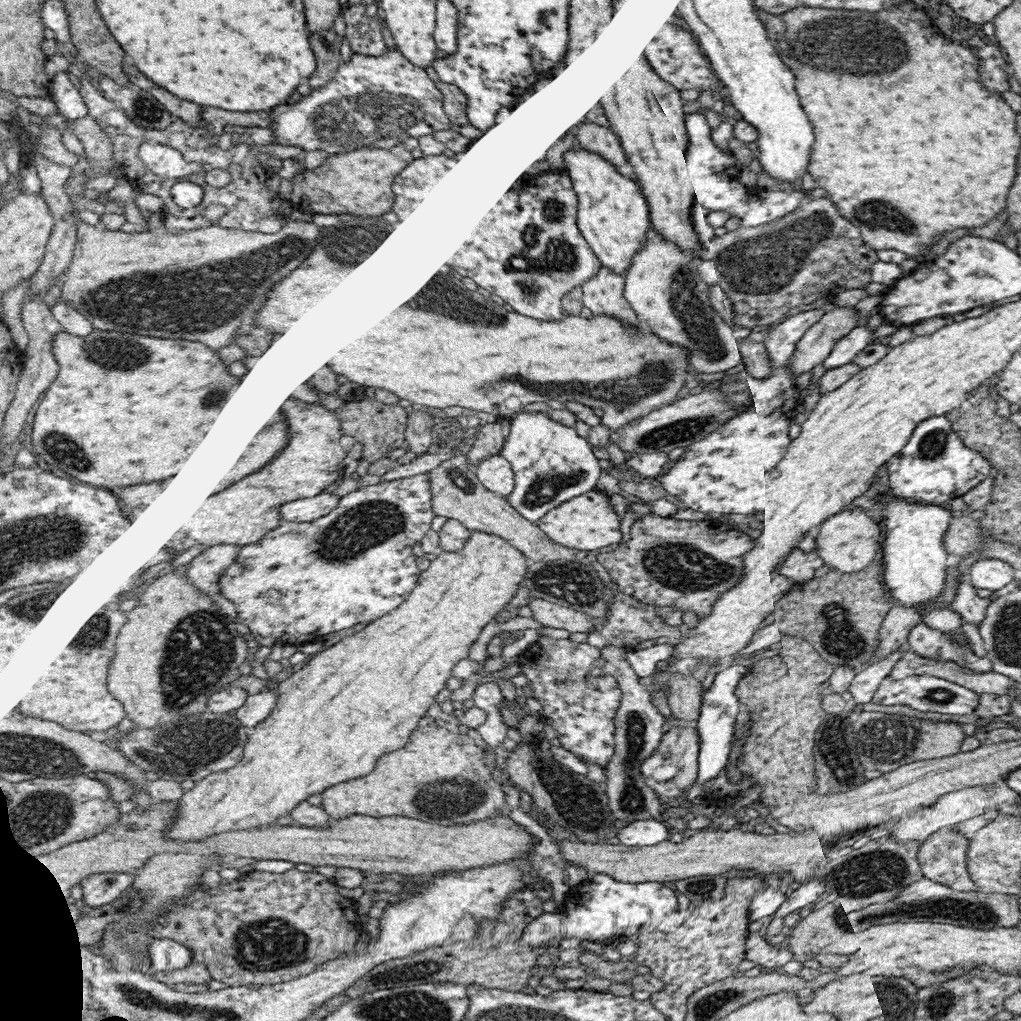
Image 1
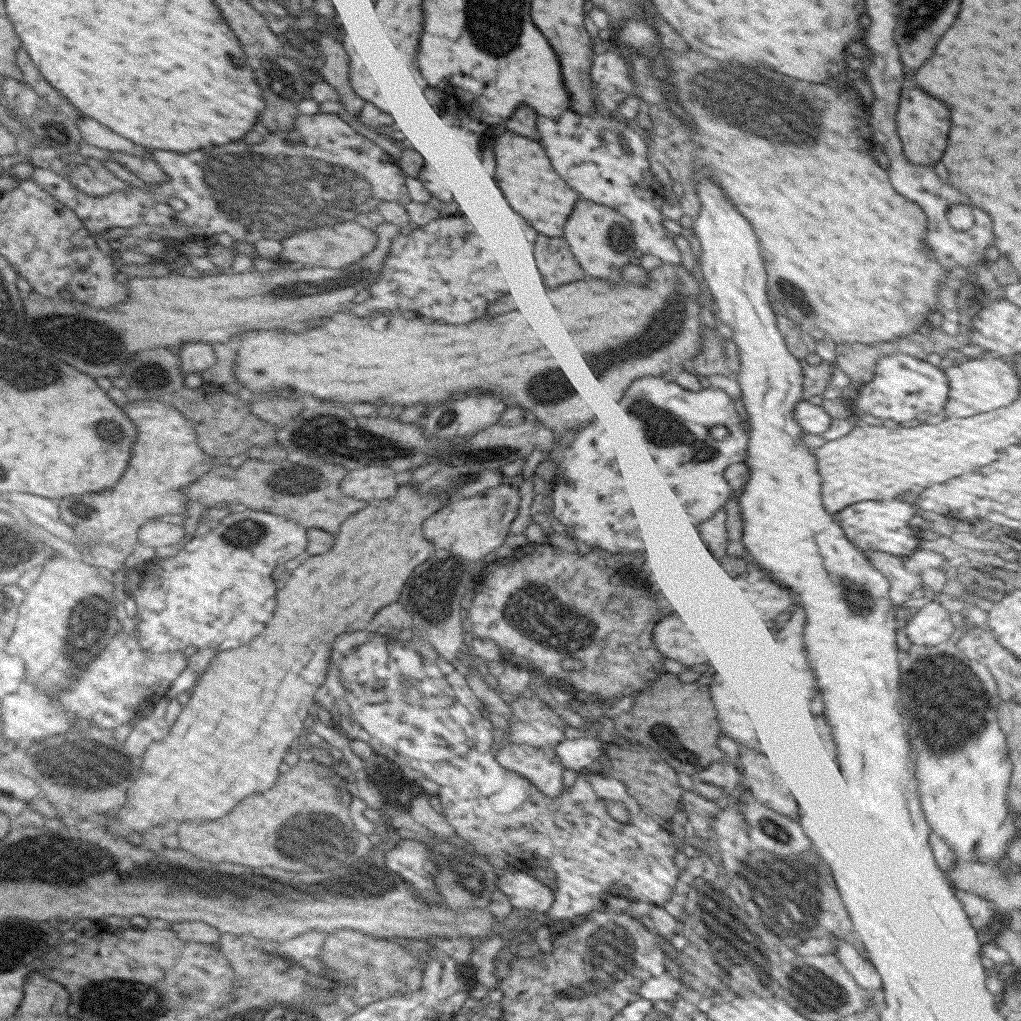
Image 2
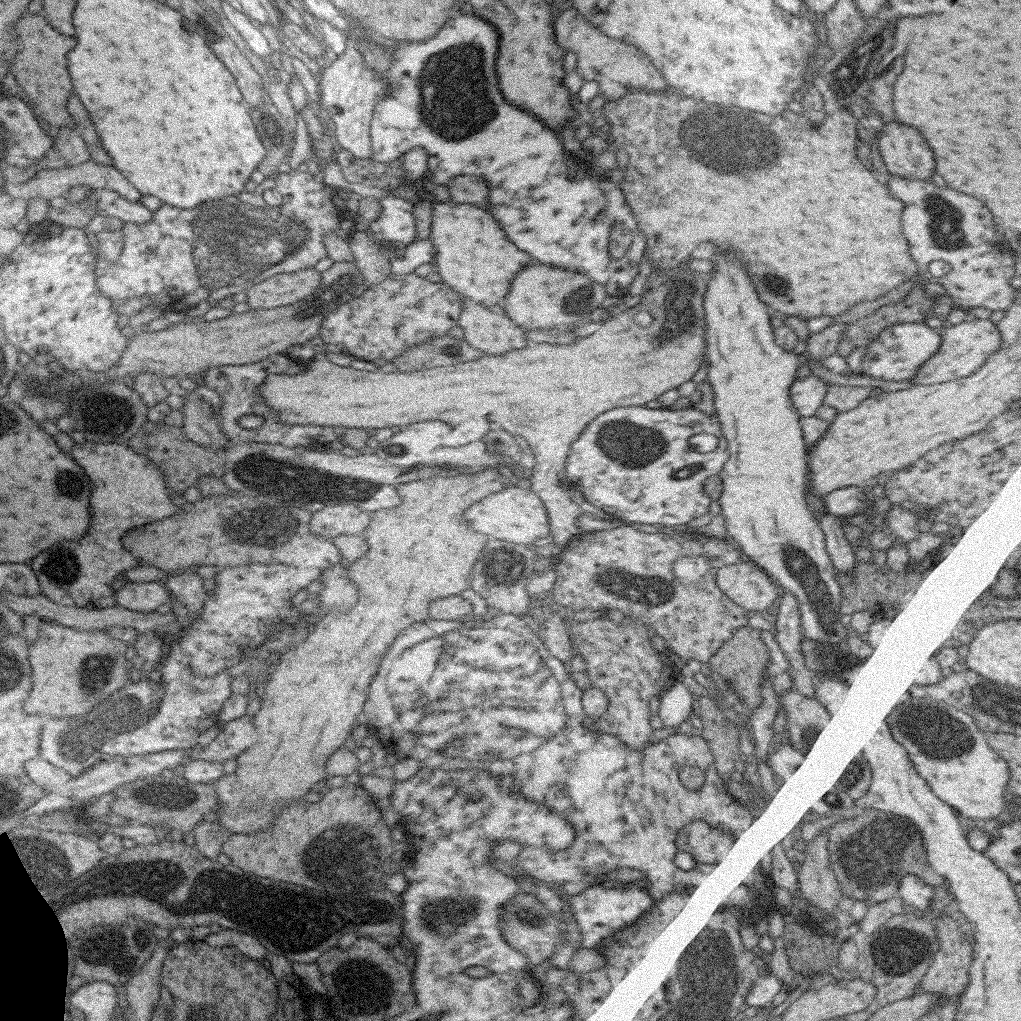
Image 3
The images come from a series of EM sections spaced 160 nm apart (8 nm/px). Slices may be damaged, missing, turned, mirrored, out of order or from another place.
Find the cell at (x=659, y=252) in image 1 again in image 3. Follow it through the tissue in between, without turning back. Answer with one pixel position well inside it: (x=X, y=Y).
(x=543, y=300)

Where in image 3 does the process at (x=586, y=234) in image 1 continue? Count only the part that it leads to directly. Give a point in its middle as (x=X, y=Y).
(x=474, y=258)

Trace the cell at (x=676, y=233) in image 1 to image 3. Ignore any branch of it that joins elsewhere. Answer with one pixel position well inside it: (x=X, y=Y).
(x=529, y=70)

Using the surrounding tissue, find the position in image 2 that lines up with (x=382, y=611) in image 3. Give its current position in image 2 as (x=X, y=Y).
(x=326, y=602)

